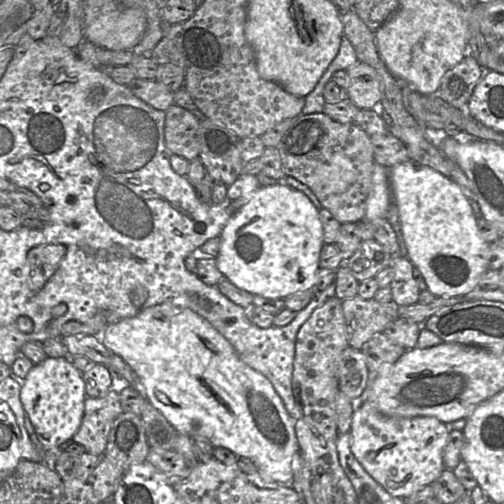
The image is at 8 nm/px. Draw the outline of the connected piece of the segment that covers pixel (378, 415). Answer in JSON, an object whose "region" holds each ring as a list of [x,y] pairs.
{"region":[[[357,400],[351,423],[351,451],[366,472],[391,496],[406,499],[436,481],[444,471],[444,449],[448,442],[449,427],[432,416],[402,418],[379,412],[372,403]]]}

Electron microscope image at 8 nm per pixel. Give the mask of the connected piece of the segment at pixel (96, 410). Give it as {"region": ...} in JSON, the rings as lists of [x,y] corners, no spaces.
{"region":[[[117,390],[102,398],[85,399],[81,425],[72,441],[82,445],[86,453],[102,457],[115,419],[123,413]]]}

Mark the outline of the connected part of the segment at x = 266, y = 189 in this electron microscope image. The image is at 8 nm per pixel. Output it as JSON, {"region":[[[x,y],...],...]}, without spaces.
{"region":[[[283,184],[261,186],[250,201],[231,217],[219,237],[221,238],[221,244],[219,254],[216,257],[217,267],[219,271],[239,289],[247,291],[252,295],[259,295],[269,299],[285,299],[286,297],[298,292],[314,290],[316,272],[320,268],[320,251],[324,245],[323,227],[319,218],[318,210],[315,208],[310,199],[302,192]]]}

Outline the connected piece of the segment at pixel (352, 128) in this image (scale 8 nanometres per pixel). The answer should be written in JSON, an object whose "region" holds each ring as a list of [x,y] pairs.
{"region":[[[325,113],[300,114],[276,148],[285,175],[308,186],[339,223],[364,219],[375,161],[370,137],[358,125],[339,123]]]}

